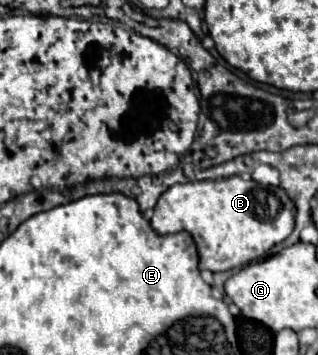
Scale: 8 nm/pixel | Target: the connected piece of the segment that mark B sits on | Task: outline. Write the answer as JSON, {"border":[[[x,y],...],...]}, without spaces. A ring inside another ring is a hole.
{"border":[[[232,176],[226,180],[200,180],[200,182],[186,182],[186,184],[174,184],[170,186],[156,202],[154,216],[150,220],[152,228],[158,234],[176,234],[176,232],[190,232],[200,256],[200,270],[210,272],[222,272],[232,270],[238,266],[246,266],[248,262],[262,258],[274,244],[282,242],[290,236],[294,228],[294,214],[292,214],[292,200],[286,196],[282,188],[270,188],[262,186],[250,178]]]}

